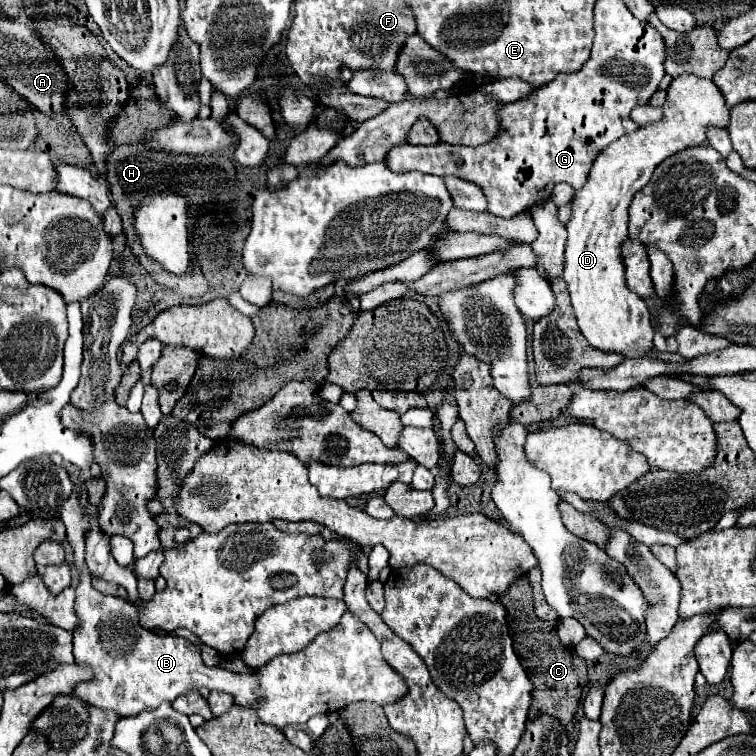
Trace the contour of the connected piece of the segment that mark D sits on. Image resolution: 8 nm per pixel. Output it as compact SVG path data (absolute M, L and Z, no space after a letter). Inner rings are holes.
M680 75L670 83L662 113L661 121L648 125L647 139L640 139L638 128L596 157L588 183L574 195L572 219L566 225L566 271L562 277L568 283L580 331L590 347L604 353L620 353L626 359L646 357L654 347L652 315L644 299L628 291L624 283L620 243L628 237L628 205L664 159L688 147L706 145L706 127L726 129L730 123L730 107L724 95L712 79L698 75Z

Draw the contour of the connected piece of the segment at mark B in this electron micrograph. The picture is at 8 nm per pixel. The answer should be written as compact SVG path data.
M68 465L68 475L70 475L70 481L74 483L74 489L72 489L70 497L64 501L60 517L66 525L68 543L74 551L74 565L80 571L80 583L76 587L76 605L74 607L76 607L76 613L82 623L74 631L74 657L78 663L86 663L94 669L94 679L88 683L80 683L74 691L76 697L80 697L84 703L94 705L104 711L116 711L122 717L132 717L132 715L138 715L140 711L156 709L164 701L174 701L176 695L184 695L184 691L188 691L188 689L206 687L210 691L218 689L218 691L232 695L234 703L240 707L256 707L258 717L264 723L274 725L274 727L286 727L286 725L304 725L312 715L318 715L318 713L328 715L328 713L340 711L346 705L356 703L356 701L370 701L370 703L376 703L382 707L382 705L400 701L408 693L408 685L406 685L404 677L396 669L392 669L388 663L384 663L384 657L380 653L380 641L350 611L346 611L342 615L340 623L332 631L318 635L306 649L296 651L296 653L280 653L272 661L268 661L264 667L258 667L254 673L234 673L222 665L208 667L208 665L204 665L204 661L200 657L200 647L190 643L188 639L182 639L176 635L162 637L162 635L156 635L154 631L144 631L136 623L136 609L128 601L124 601L120 597L104 595L92 587L92 575L84 561L84 553L86 553L84 539L86 539L90 523L84 515L84 507L80 505L82 471L74 465Z

